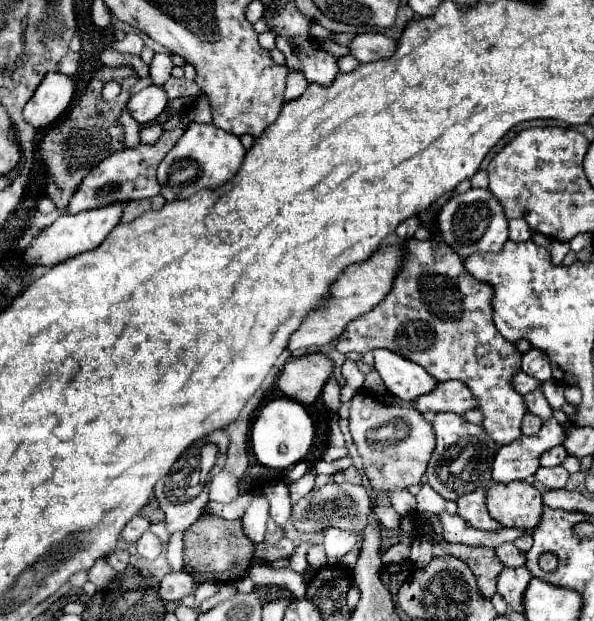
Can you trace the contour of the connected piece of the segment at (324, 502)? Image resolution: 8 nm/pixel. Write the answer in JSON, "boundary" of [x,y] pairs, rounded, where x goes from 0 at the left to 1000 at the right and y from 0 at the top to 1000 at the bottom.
{"boundary":[[[556,775],[542,787],[529,787],[519,800],[505,804],[505,810],[492,816],[492,842],[498,845],[502,855],[515,855],[515,858],[535,858],[556,849],[572,849],[596,855],[603,868],[609,868],[609,855],[616,849],[616,833],[623,820],[626,820],[626,807],[609,781],[593,781],[593,778],[569,781]]]}

